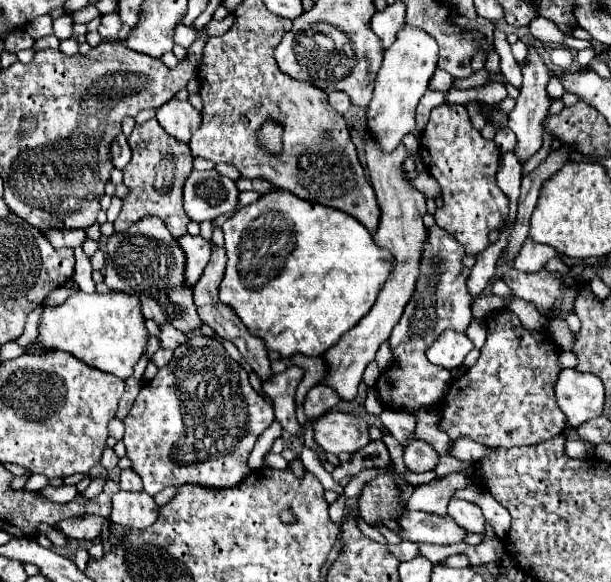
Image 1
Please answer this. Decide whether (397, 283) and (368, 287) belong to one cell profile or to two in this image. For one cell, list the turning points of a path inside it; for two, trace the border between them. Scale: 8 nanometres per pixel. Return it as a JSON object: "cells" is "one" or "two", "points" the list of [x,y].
{"cells":"two","points":[[343,336],[349,329],[358,325],[359,321],[371,311],[394,265],[390,251],[381,249],[375,243],[374,236]]}

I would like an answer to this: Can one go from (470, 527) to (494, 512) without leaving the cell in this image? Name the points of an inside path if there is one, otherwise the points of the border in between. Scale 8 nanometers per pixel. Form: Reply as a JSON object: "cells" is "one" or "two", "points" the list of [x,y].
{"cells":"two","points":[[454,496],[456,498],[464,499],[465,501],[477,505],[477,507],[479,507],[479,509],[481,509],[481,511],[483,512],[486,521]]}

